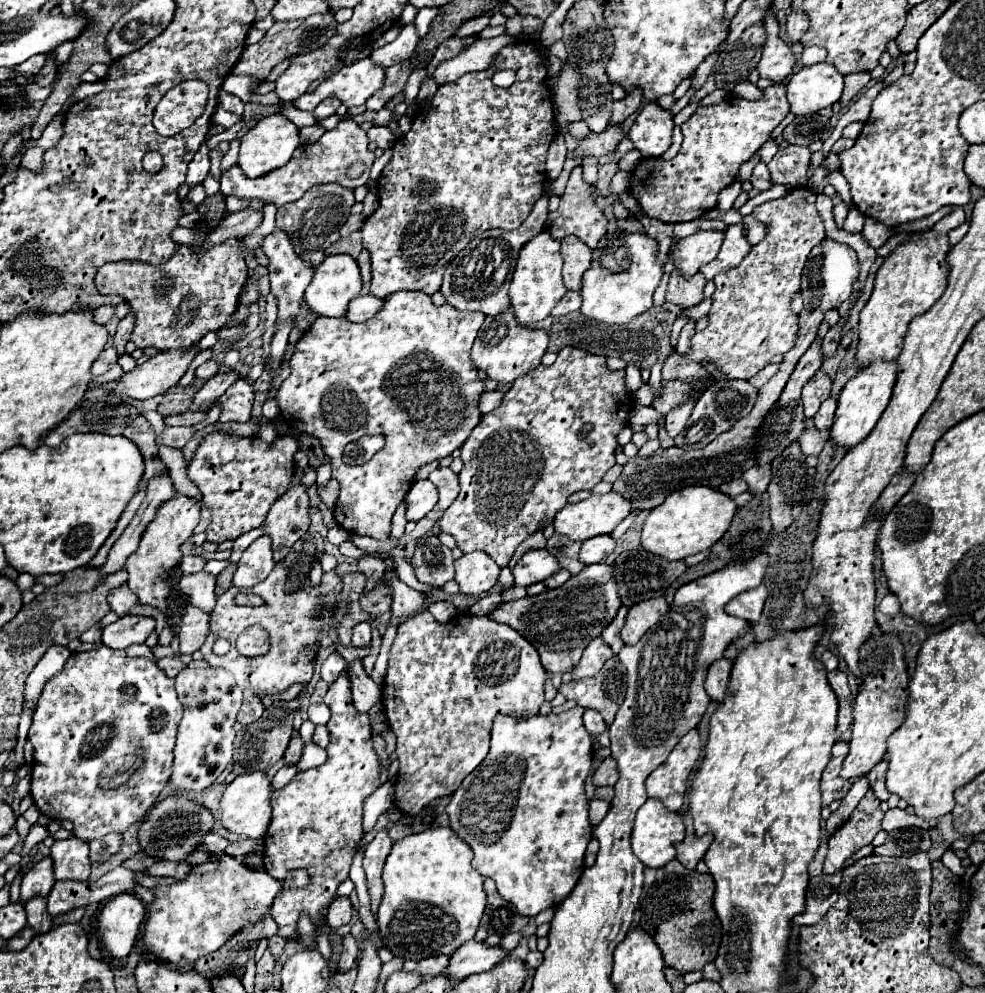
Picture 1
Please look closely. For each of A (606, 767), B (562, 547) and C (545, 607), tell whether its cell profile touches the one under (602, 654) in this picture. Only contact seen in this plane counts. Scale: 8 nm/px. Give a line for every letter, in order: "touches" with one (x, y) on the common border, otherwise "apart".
A: apart
B: apart
C: touches (583, 651)

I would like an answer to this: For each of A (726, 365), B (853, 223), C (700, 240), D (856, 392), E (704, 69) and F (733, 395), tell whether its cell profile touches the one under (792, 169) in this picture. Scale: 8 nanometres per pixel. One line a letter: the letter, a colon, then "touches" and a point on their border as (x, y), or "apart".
A: touches (797, 187)
B: apart
C: apart
D: apart
E: apart
F: apart

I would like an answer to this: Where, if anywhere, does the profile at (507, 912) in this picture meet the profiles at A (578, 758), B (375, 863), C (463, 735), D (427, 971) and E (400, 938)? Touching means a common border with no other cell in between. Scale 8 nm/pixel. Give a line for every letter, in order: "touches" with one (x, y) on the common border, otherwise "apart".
A: touches (506, 899)
B: apart
C: apart
D: apart
E: touches (486, 900)

